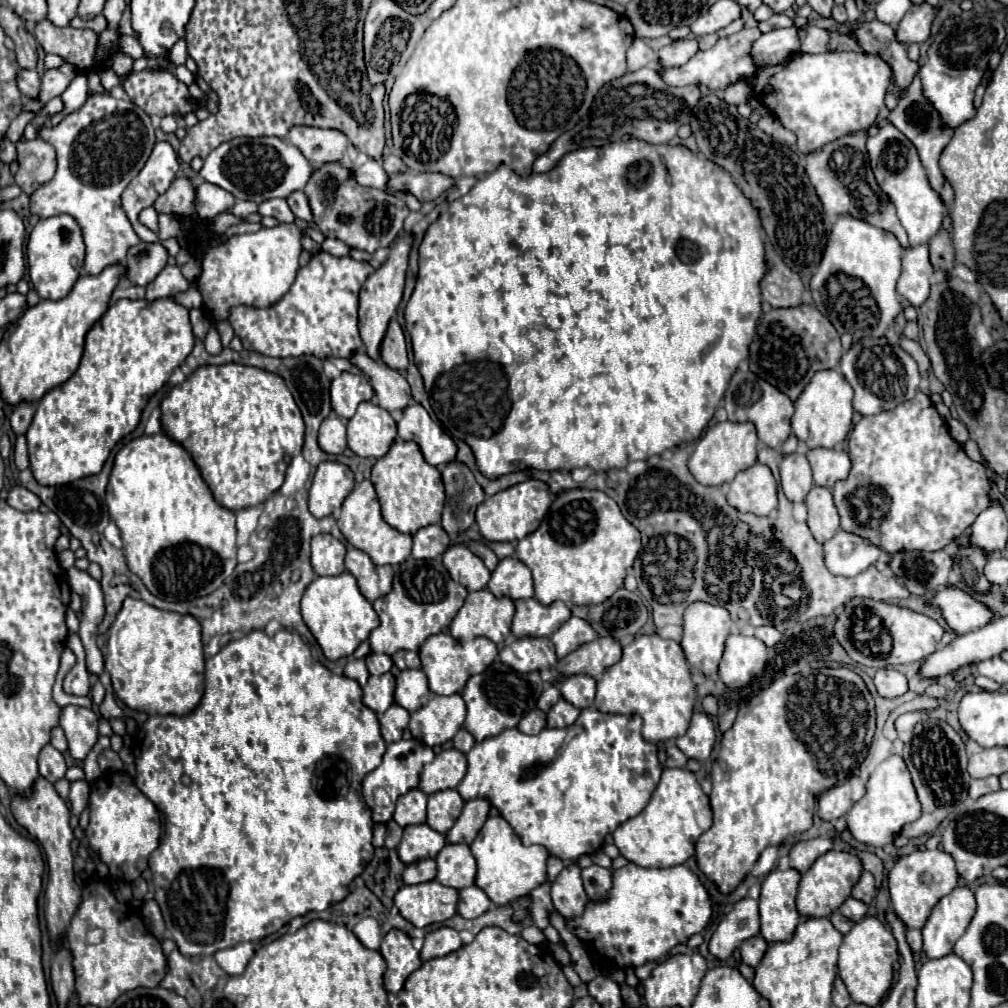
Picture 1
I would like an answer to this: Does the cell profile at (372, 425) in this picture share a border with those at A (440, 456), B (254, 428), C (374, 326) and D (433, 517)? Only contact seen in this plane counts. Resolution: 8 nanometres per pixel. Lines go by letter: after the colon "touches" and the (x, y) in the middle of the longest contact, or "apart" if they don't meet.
A: touches (396, 429)
B: apart
C: apart
D: touches (387, 450)

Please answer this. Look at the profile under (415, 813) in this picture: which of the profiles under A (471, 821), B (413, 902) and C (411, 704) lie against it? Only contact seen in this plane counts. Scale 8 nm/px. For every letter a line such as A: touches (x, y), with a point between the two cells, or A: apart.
A: apart
B: apart
C: apart

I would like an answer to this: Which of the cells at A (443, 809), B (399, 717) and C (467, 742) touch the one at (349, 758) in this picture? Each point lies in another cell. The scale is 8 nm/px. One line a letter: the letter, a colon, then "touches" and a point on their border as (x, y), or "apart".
A: apart
B: touches (380, 730)
C: apart

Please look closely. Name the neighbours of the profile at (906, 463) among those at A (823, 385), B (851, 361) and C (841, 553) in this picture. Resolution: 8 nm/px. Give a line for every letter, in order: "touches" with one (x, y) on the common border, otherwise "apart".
A: touches (850, 431)
B: touches (890, 409)
C: touches (865, 539)

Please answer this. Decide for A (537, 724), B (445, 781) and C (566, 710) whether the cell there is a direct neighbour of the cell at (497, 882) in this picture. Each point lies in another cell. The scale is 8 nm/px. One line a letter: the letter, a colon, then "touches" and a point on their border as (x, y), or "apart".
A: apart
B: apart
C: apart

